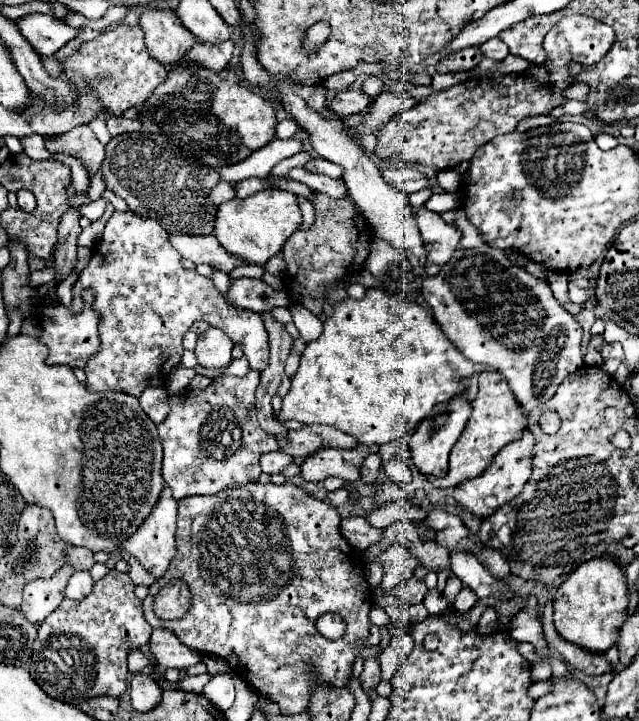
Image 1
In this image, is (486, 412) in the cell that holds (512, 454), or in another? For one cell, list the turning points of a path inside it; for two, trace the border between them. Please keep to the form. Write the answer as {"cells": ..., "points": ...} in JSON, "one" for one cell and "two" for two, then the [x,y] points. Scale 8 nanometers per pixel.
{"cells":"two","points":[[454,488],[459,483],[464,482],[464,480],[480,475],[490,465],[491,459],[504,446],[518,441],[522,437],[524,428],[529,427]]}

